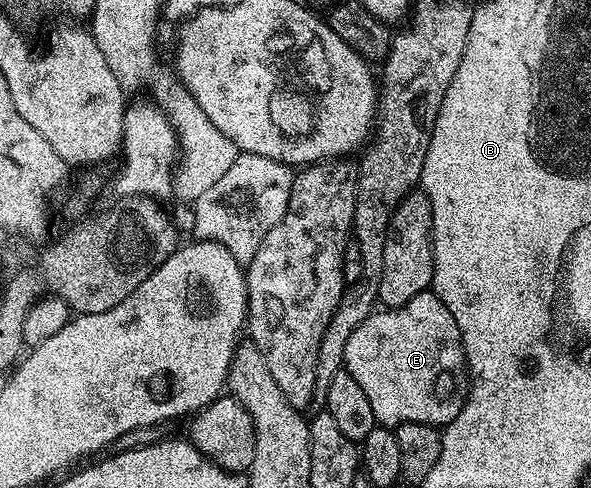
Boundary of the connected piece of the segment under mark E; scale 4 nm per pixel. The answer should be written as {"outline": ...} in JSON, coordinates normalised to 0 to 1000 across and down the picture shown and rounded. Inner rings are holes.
{"outline":[[[729,592],[707,598],[707,607],[701,607],[692,619],[679,627],[638,633],[619,656],[613,656],[613,664],[606,664],[606,672],[599,672],[599,680],[592,680],[592,693],[585,697],[580,756],[589,758],[592,770],[599,770],[599,779],[606,779],[606,789],[613,793],[613,805],[618,807],[619,820],[626,820],[626,836],[633,836],[638,867],[658,877],[679,873],[684,865],[706,865],[707,869],[728,869],[739,877],[750,877],[768,861],[768,852],[785,834],[785,822],[792,816],[792,787],[795,781],[792,740],[785,727],[778,674],[768,656],[768,648],[761,648],[761,631],[755,631],[755,623],[748,623],[748,615],[739,602],[731,600]]]}

